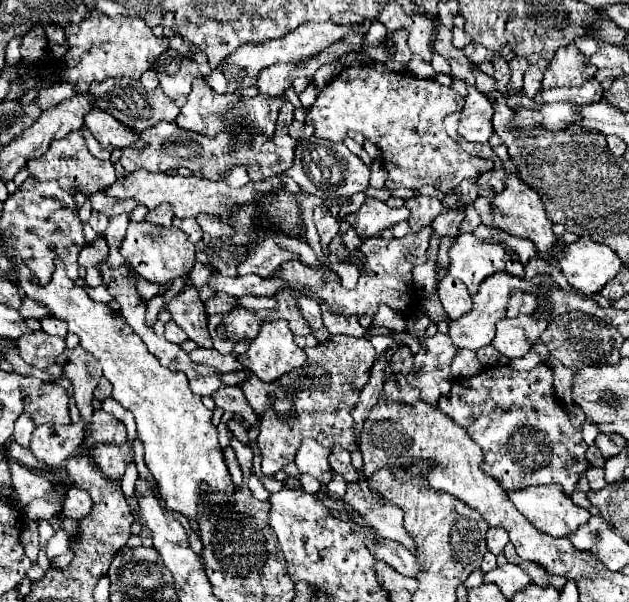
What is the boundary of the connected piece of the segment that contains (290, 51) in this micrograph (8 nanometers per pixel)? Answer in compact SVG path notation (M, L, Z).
M331 21L303 23L301 27L297 27L295 31L289 31L289 35L285 35L281 39L269 39L265 43L247 43L245 47L239 47L233 55L229 55L229 59L221 61L221 65L217 69L213 69L215 75L205 77L205 81L219 93L231 93L235 89L251 87L251 85L255 85L261 69L271 67L275 63L297 63L299 59L305 59L309 55L317 55L317 53L325 51L329 45L345 39L351 33L361 35L357 25L337 25L337 23L331 23Z

